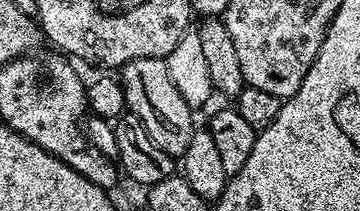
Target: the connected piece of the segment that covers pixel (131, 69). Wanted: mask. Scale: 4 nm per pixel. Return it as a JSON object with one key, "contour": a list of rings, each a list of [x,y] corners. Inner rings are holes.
{"contour":[[[153,57],[134,59],[123,66],[117,78],[125,93],[127,111],[142,121],[145,133],[153,137],[153,145],[166,155],[181,157],[185,149],[189,149],[197,124],[191,116],[194,115],[193,108],[187,104],[185,97],[181,97],[181,93],[177,93],[177,85],[173,85],[173,77],[169,77],[167,60]]]}

